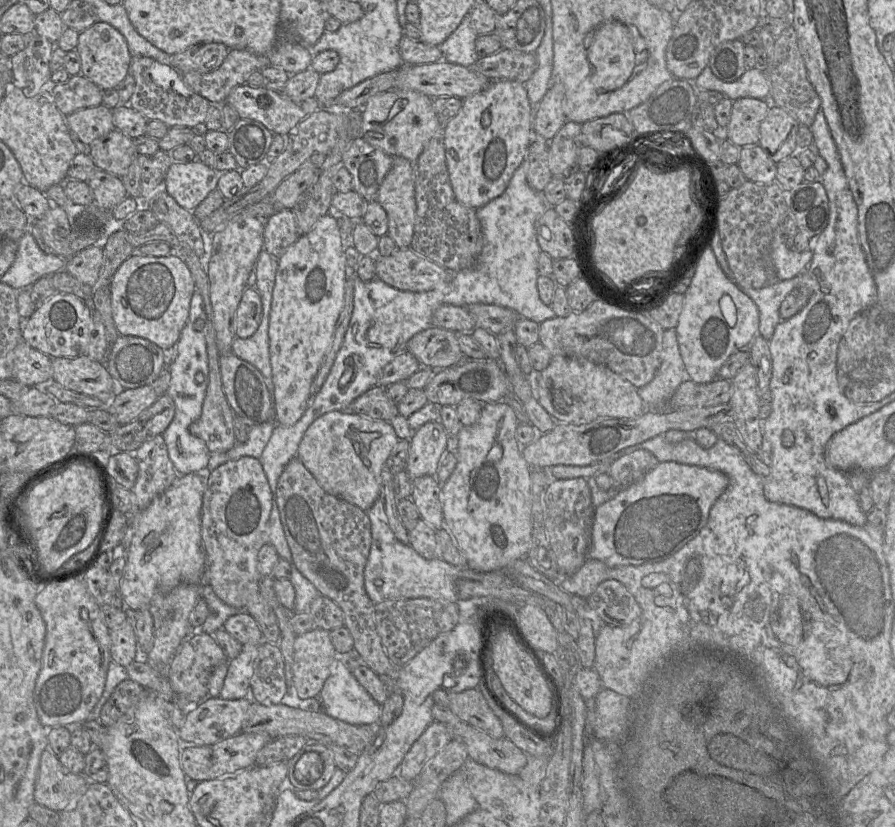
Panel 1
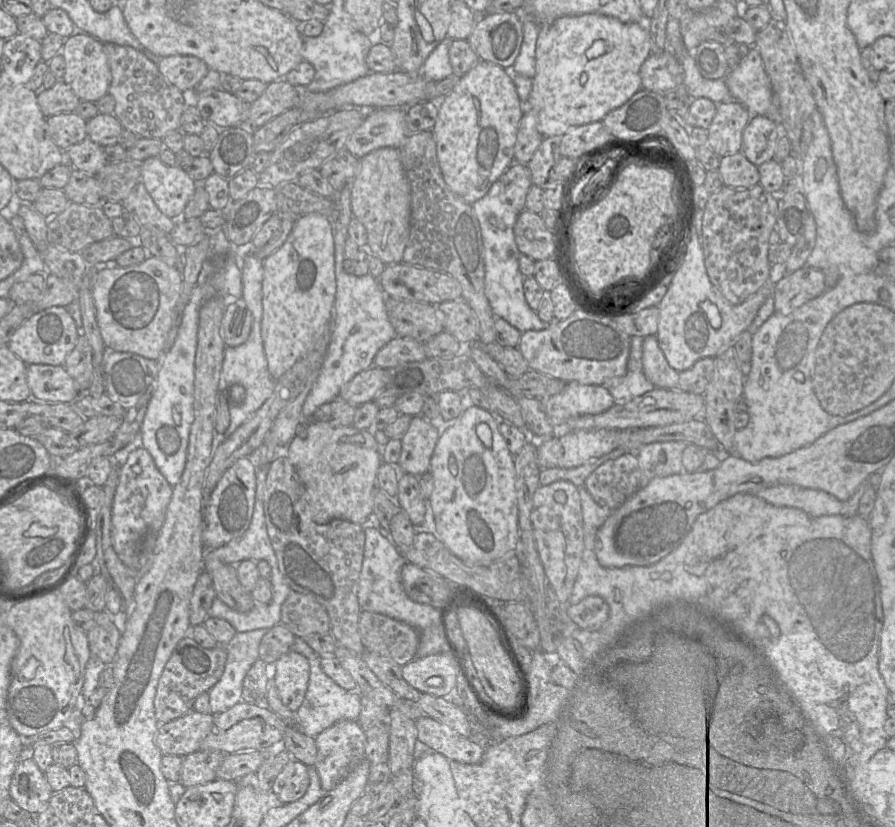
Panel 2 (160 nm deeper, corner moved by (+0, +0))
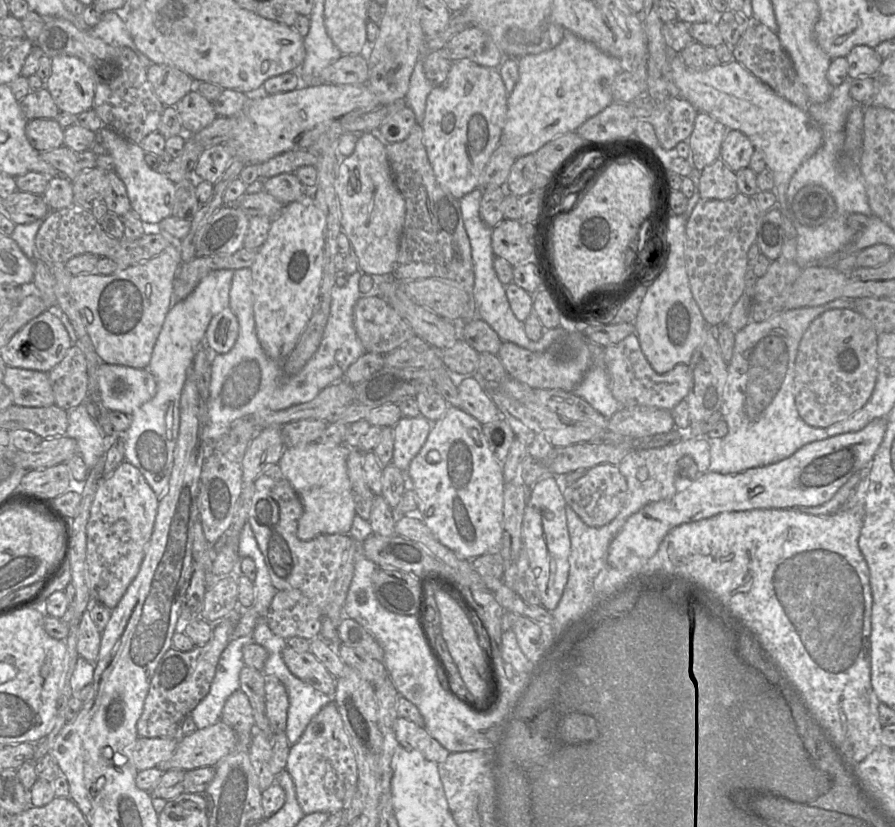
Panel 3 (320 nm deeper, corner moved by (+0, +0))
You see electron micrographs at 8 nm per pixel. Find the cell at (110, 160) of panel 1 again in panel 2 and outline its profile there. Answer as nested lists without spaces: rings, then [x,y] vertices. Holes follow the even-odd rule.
[[[87,138],[63,151],[66,162],[69,163],[73,170],[96,175],[108,164],[104,148]]]

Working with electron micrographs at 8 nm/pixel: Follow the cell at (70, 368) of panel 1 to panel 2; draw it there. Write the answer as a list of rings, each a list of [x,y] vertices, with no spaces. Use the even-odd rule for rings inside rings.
[[[27,365],[26,380],[35,402],[73,403],[83,394],[63,365]]]

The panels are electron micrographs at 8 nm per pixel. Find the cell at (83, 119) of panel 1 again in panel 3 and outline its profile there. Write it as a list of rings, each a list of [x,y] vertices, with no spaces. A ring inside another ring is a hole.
[[[54,119],[28,120],[25,134],[31,146],[38,152],[59,148],[64,143],[64,129]]]

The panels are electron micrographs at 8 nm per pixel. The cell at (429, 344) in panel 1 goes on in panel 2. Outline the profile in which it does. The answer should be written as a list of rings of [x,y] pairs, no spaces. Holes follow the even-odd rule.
[[[396,337],[384,345],[375,355],[372,367],[387,369],[403,363],[427,359],[423,342],[411,337]]]

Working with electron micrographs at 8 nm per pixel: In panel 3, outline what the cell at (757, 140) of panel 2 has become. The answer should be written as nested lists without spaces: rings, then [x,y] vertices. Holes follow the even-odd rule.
[[[729,130],[722,142],[720,159],[734,172],[747,168],[755,152],[750,139],[739,130]]]

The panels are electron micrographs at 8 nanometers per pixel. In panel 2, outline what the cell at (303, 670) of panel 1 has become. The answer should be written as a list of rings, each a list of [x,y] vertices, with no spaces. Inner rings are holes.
[[[289,650],[275,663],[275,685],[284,706],[296,712],[308,687],[310,665],[300,653]]]

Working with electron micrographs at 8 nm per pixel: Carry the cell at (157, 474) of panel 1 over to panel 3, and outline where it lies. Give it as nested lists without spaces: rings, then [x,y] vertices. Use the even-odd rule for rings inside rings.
[[[124,461],[97,487],[86,525],[86,561],[93,600],[109,609],[117,606],[139,572],[157,515],[159,498],[142,473]]]

